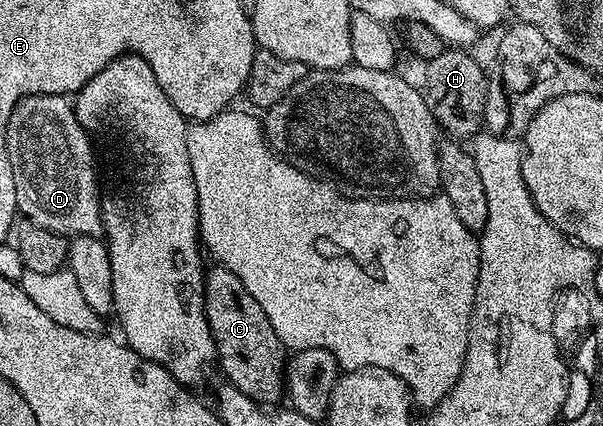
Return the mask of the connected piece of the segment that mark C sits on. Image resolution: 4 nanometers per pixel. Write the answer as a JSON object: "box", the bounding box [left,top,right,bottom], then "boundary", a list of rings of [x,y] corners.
{"box":[205,264,288,404],"boundary":[[[221,264],[205,273],[205,310],[213,332],[215,353],[229,385],[255,402],[272,404],[284,390],[288,352],[268,321],[264,308],[243,288],[243,282]]]}

